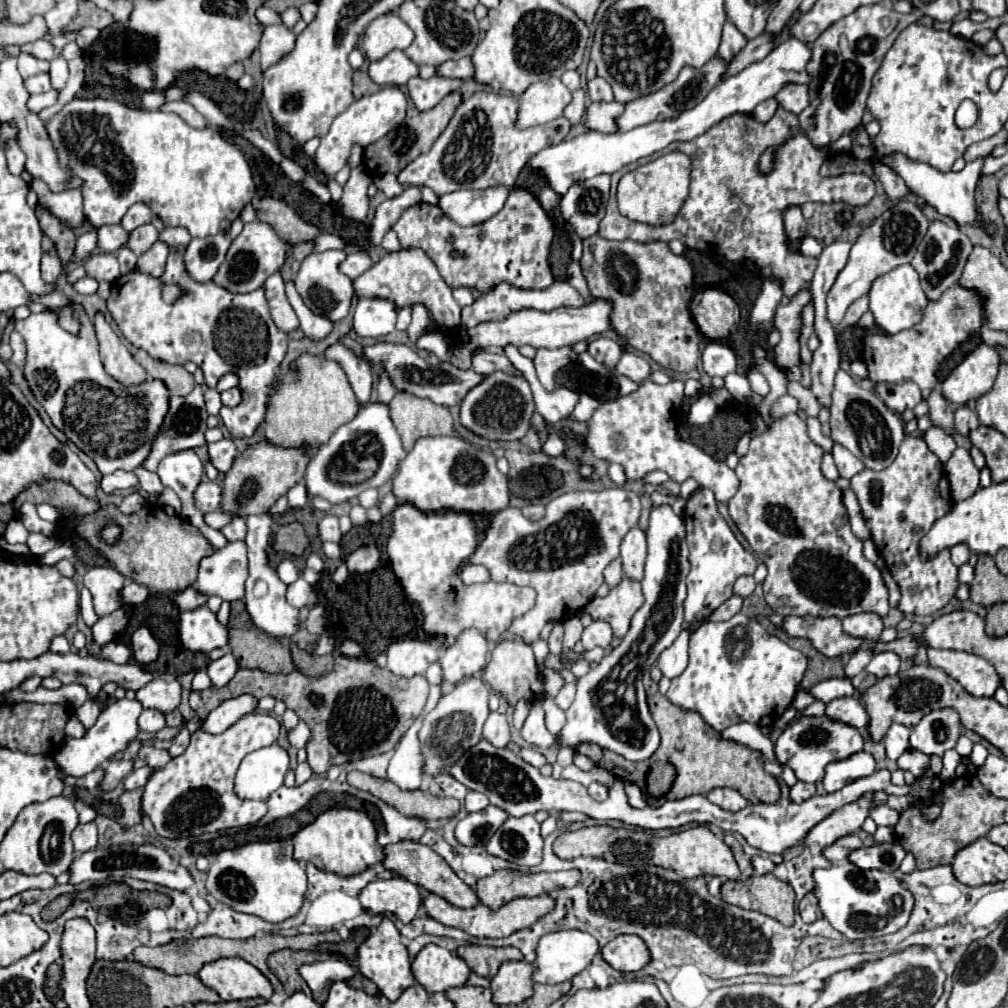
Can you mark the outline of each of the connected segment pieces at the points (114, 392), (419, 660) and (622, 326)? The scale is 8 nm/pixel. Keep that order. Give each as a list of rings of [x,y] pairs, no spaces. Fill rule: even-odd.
[[[74,302],[74,318],[80,322],[80,332],[66,332],[58,324],[58,312],[48,308],[40,314],[30,314],[26,320],[16,322],[16,330],[22,334],[26,342],[26,364],[24,378],[34,392],[34,398],[44,406],[52,424],[66,434],[70,442],[74,442],[82,452],[86,452],[98,466],[102,474],[114,474],[116,470],[134,472],[146,456],[150,454],[150,444],[154,444],[154,436],[158,436],[158,428],[162,428],[162,420],[166,416],[166,408],[170,408],[170,392],[162,380],[148,378],[138,386],[118,384],[110,374],[104,372],[98,342],[94,336],[94,326],[82,304]]]
[[[396,640],[388,646],[388,670],[398,676],[424,674],[426,668],[440,656],[438,648],[424,640]]]
[[[600,236],[584,240],[584,256],[580,260],[582,274],[588,282],[592,296],[612,300],[612,328],[634,348],[648,354],[654,362],[670,372],[690,372],[696,370],[700,358],[700,332],[690,316],[692,300],[692,266],[684,256],[670,252],[666,242],[634,242],[622,240],[612,242]]]

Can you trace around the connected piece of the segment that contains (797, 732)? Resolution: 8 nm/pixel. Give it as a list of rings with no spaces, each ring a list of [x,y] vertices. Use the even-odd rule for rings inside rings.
[[[826,714],[822,716],[798,716],[794,718],[784,732],[778,736],[774,744],[776,760],[780,764],[786,764],[794,770],[796,778],[802,782],[818,782],[824,778],[824,768],[830,762],[850,758],[854,752],[864,750],[864,738],[856,728],[850,728],[850,724],[842,724],[838,720],[830,720]]]

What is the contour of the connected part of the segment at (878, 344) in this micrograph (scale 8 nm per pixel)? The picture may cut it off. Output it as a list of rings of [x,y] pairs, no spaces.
[[[960,284],[948,288],[940,300],[928,302],[922,320],[898,334],[868,334],[862,340],[864,346],[864,362],[868,366],[868,378],[872,382],[906,382],[912,380],[920,386],[922,396],[928,398],[932,388],[938,384],[936,370],[946,356],[950,356],[962,342],[970,338],[970,334],[978,332],[986,324],[986,314],[982,312],[982,294],[962,288]]]

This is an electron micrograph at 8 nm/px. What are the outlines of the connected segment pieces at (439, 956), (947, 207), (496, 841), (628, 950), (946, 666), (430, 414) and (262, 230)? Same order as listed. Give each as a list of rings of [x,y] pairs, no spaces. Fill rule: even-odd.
[[[428,944],[420,950],[412,962],[412,972],[426,992],[446,992],[448,988],[464,986],[470,976],[470,968],[460,956],[436,944]]]
[[[874,140],[870,144],[870,148],[874,150],[874,158],[876,158],[878,164],[888,166],[898,176],[902,176],[902,180],[906,182],[906,186],[910,188],[910,192],[916,194],[918,198],[922,198],[932,208],[936,208],[938,214],[952,218],[958,226],[980,226],[988,236],[996,234],[996,224],[994,222],[982,222],[976,198],[974,198],[974,188],[976,188],[976,180],[980,178],[980,168],[982,168],[984,158],[968,162],[962,172],[938,172],[936,168],[930,168],[930,164],[922,164],[918,160],[910,160],[908,156],[902,156],[900,152],[892,152],[890,156],[882,156],[878,152]]]
[[[534,816],[508,818],[490,838],[486,850],[492,856],[504,858],[516,866],[538,866],[542,862],[540,824]]]
[[[616,936],[602,948],[602,956],[618,972],[638,972],[650,964],[650,950],[640,936]]]
[[[928,648],[928,664],[942,668],[950,678],[960,682],[962,688],[972,696],[992,698],[996,690],[1002,686],[996,668],[976,654]]]
[[[398,392],[390,402],[390,420],[396,426],[402,444],[410,450],[422,436],[452,434],[452,416],[446,406]]]
[[[254,220],[250,224],[244,224],[242,234],[232,242],[226,260],[220,266],[220,272],[216,274],[214,282],[222,288],[226,288],[228,292],[234,294],[244,294],[244,292],[252,292],[264,286],[266,278],[274,272],[280,270],[280,266],[286,260],[287,244],[282,241],[278,234],[270,228],[266,222],[262,220]]]

